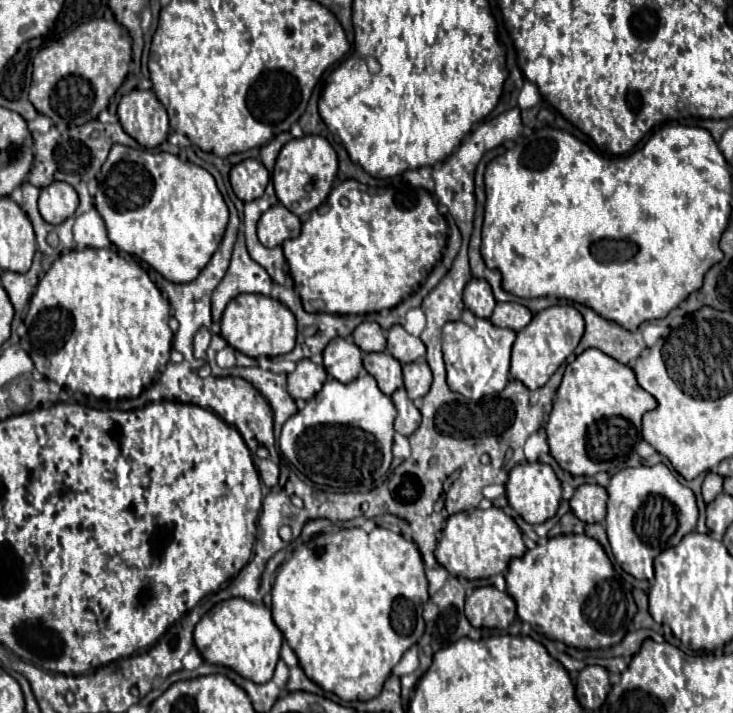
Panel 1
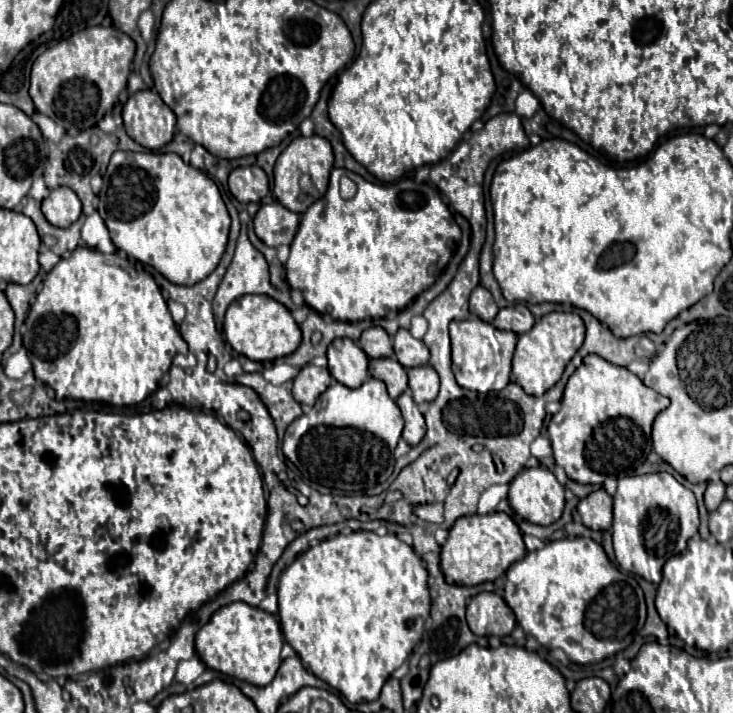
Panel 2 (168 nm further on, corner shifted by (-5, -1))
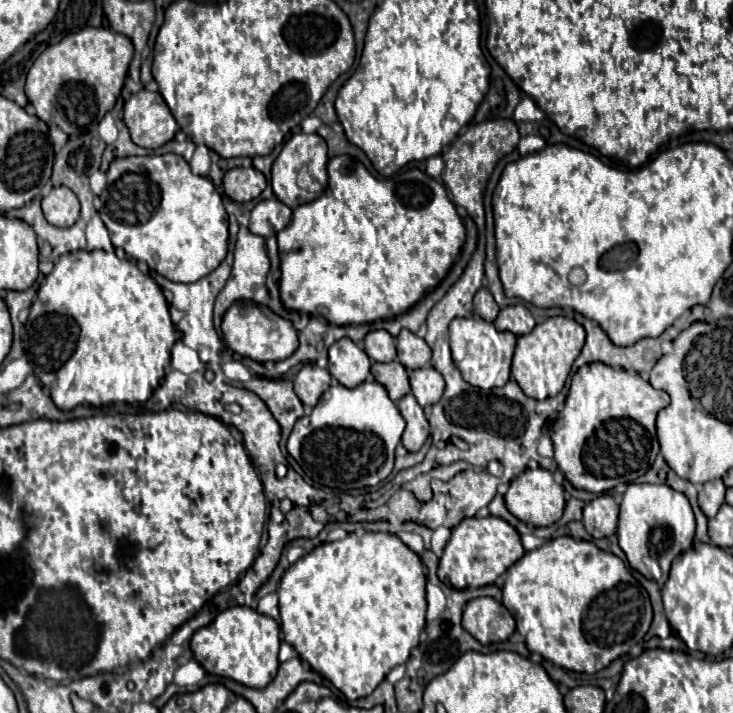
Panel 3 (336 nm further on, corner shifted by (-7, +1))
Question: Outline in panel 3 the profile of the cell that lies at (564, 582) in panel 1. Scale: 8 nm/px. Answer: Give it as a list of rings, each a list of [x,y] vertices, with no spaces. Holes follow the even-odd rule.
[[[572,536],[548,540],[544,546],[526,552],[506,570],[502,594],[502,604],[514,616],[516,630],[526,638],[528,650],[574,672],[594,674],[606,668],[614,658],[628,654],[632,646],[642,642],[652,622],[648,594],[630,574],[626,564],[618,556],[600,550],[594,542],[574,540]]]

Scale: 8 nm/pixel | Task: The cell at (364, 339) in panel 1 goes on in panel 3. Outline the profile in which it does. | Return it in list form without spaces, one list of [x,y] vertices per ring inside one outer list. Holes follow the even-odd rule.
[[[372,330],[364,338],[364,350],[374,362],[396,360],[396,340],[386,330]]]

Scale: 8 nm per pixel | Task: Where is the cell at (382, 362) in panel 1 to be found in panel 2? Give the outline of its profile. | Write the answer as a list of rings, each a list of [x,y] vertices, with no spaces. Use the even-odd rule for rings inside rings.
[[[376,358],[376,360],[370,360],[370,374],[374,378],[382,380],[388,386],[388,394],[390,394],[392,400],[396,400],[408,388],[406,370],[394,358]]]

